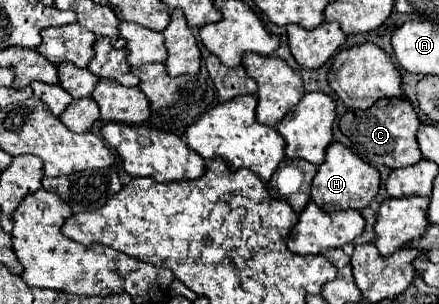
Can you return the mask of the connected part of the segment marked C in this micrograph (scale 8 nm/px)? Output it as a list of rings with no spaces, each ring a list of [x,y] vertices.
[[[380,99],[366,111],[348,109],[338,123],[340,131],[352,141],[352,149],[358,157],[372,165],[386,165],[390,169],[410,167],[422,161],[422,153],[416,143],[420,117],[408,99]]]

